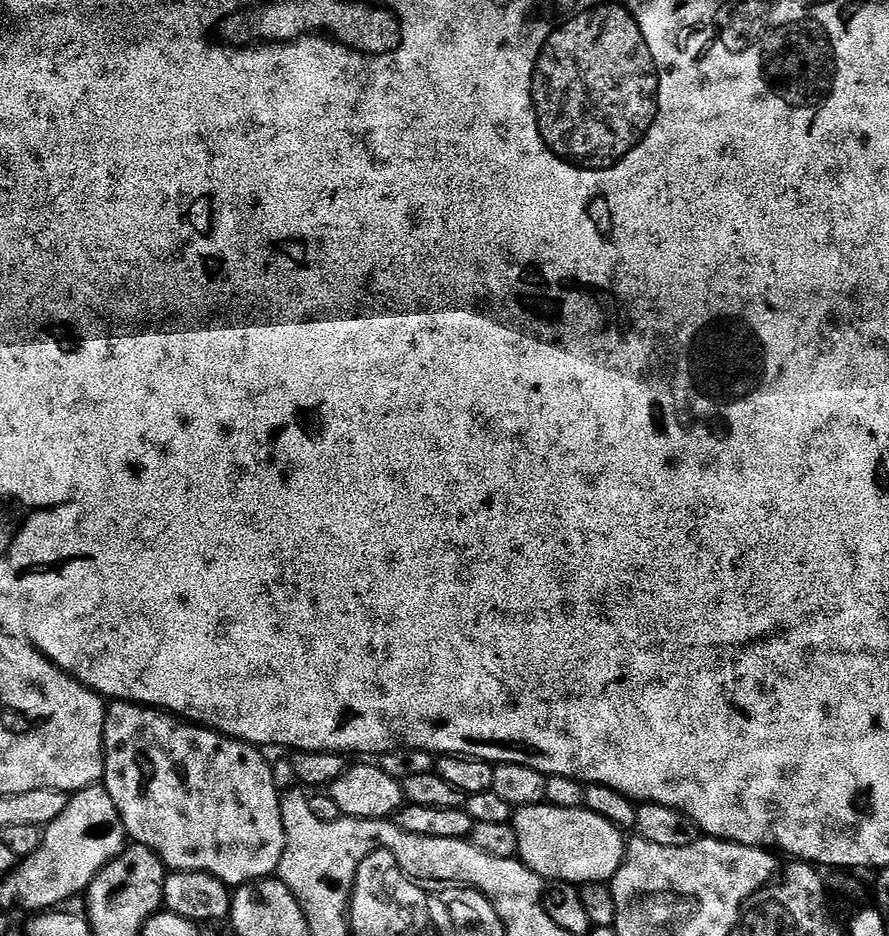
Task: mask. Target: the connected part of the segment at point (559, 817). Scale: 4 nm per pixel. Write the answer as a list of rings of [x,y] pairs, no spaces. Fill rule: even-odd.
[[[545,802],[517,808],[514,827],[519,859],[548,882],[577,886],[604,884],[611,881],[624,860],[626,840],[620,837],[623,836],[621,829],[615,828],[606,818],[588,811],[587,807],[566,810]]]

